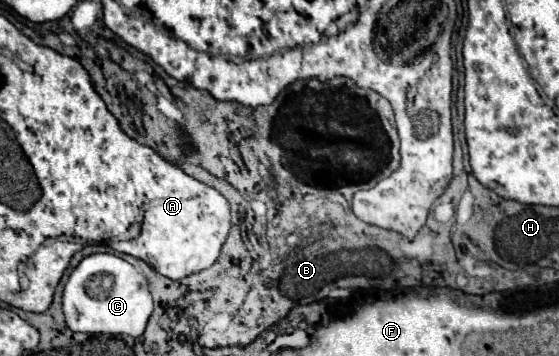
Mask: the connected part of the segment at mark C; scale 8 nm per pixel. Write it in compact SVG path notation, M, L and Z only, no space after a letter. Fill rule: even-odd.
M90 254L72 270L64 286L62 310L66 326L72 332L110 336L128 334L136 338L142 336L152 314L152 296L146 278L132 264L116 254Z

